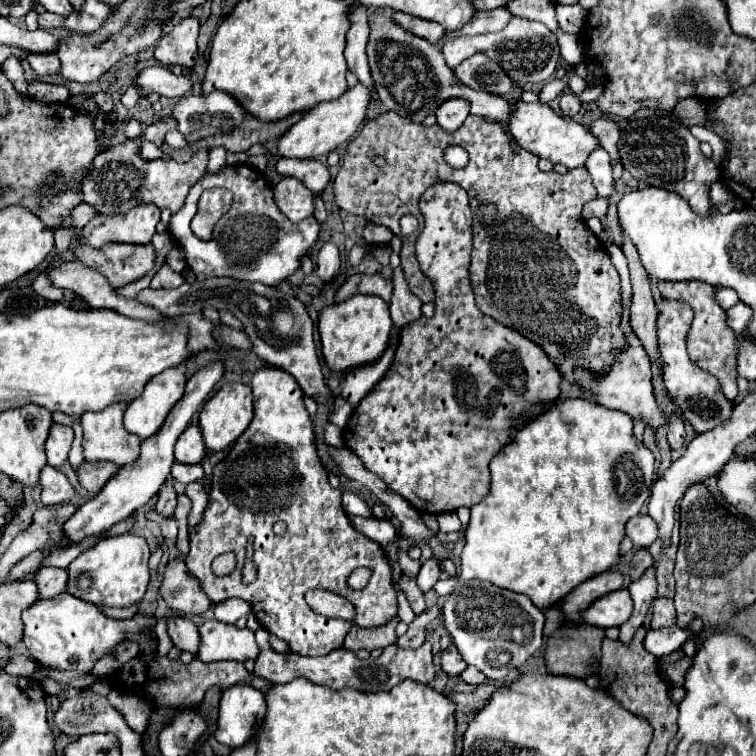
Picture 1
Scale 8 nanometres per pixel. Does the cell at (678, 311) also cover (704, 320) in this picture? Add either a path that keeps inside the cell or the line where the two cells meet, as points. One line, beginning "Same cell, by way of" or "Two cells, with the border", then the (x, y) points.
Two cells, with the border (663, 298), (688, 302), (694, 310), (694, 320), (686, 337), (686, 349), (692, 358)

